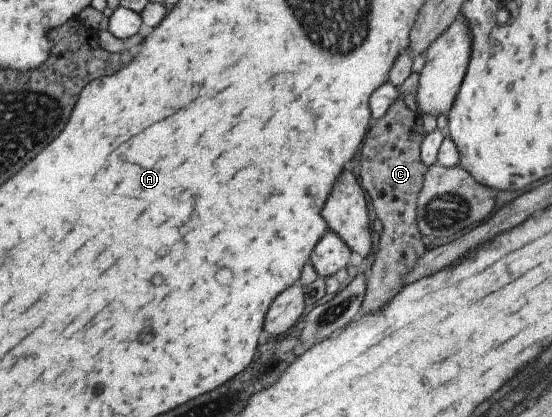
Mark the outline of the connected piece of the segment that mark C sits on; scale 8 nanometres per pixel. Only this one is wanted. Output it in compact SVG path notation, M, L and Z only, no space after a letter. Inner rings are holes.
M398 91L390 106L376 124L364 133L360 143L358 176L361 188L368 194L375 216L380 220L382 230L378 238L378 249L370 267L370 276L365 284L360 314L378 312L388 300L398 294L404 286L403 279L415 267L416 261L426 252L422 234L416 224L417 194L422 186L426 167L419 157L419 146L425 137L421 116L410 111L402 102Z

